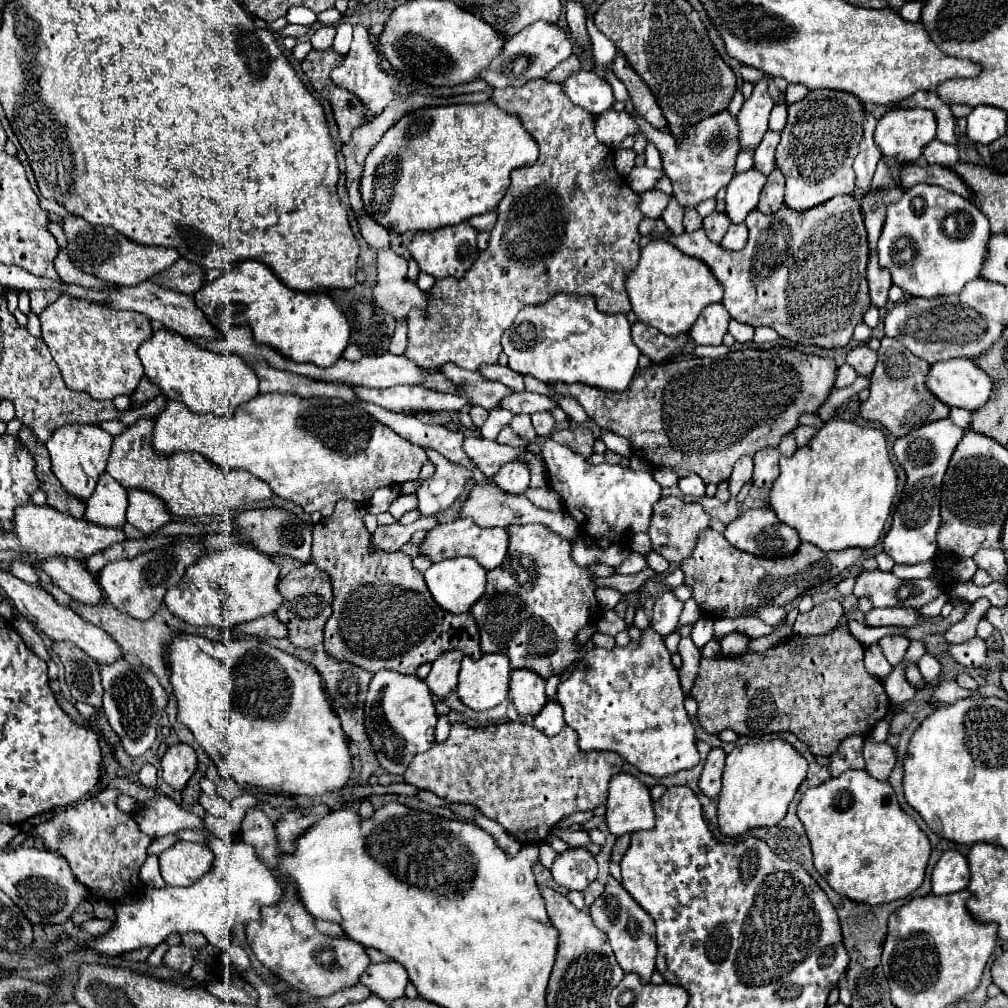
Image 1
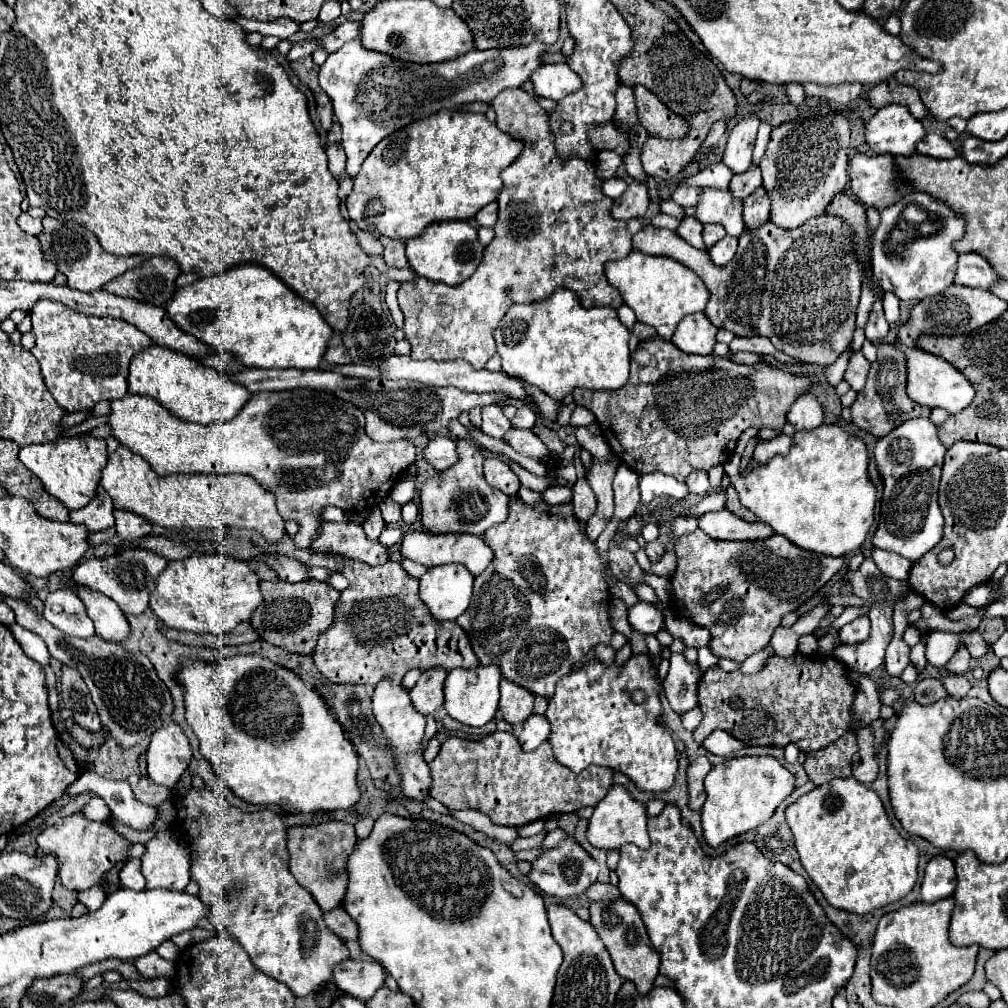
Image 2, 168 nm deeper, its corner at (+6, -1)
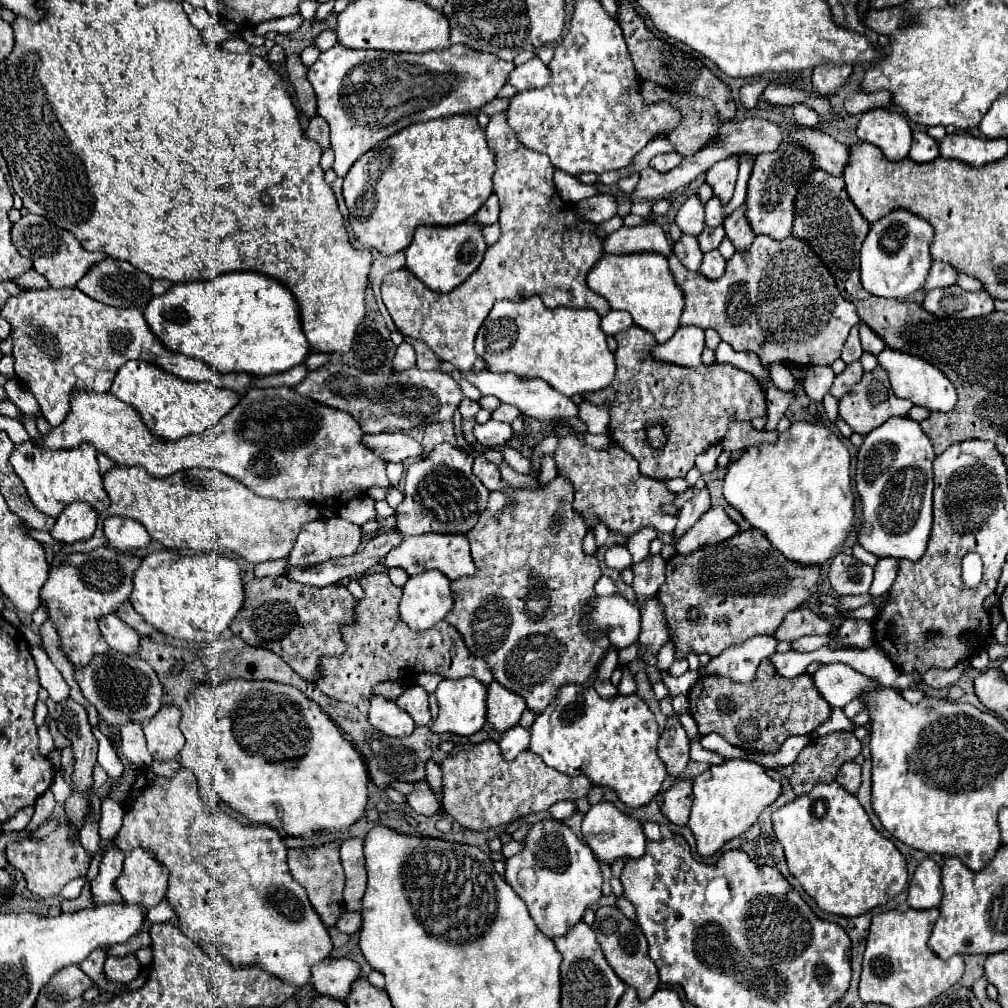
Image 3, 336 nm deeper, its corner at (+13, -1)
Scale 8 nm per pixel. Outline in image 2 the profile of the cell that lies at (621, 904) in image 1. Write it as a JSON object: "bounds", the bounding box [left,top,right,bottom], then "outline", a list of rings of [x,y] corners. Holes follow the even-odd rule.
{"bounds":[589,898,659,994],"outline":[[[615,898],[615,900],[609,900],[609,902],[593,902],[589,906],[589,912],[591,912],[589,922],[597,930],[597,934],[603,938],[605,948],[611,954],[615,970],[625,980],[631,980],[641,994],[649,992],[653,988],[653,980],[659,972],[659,954],[649,942],[647,928],[641,920],[639,910],[631,902],[627,902],[625,898]]]}

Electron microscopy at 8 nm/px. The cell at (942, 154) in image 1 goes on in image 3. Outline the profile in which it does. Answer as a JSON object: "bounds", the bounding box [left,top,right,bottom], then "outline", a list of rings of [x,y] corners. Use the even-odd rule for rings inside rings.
{"bounds":[908,132,938,164],"outline":[[[916,132],[908,156],[920,164],[932,162],[934,158],[938,158],[938,142],[934,138],[930,138],[926,132]]]}

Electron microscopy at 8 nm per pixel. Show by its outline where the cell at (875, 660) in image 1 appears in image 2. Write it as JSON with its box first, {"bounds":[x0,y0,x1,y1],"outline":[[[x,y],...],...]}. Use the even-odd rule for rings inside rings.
{"bounds":[829,558,909,676],"outline":[[[871,558],[863,560],[863,564],[861,564],[855,572],[851,572],[847,578],[849,578],[849,582],[851,582],[851,586],[853,586],[853,594],[859,596],[859,598],[863,598],[863,600],[869,602],[869,606],[871,606],[871,610],[869,610],[869,614],[867,614],[869,620],[871,620],[871,634],[869,634],[867,640],[857,642],[857,644],[845,644],[845,646],[837,648],[837,650],[835,650],[833,654],[829,654],[829,656],[837,656],[839,660],[845,660],[845,664],[847,664],[853,672],[857,672],[857,674],[863,676],[863,674],[871,674],[873,670],[877,670],[877,668],[883,664],[885,648],[887,648],[887,644],[889,644],[889,640],[891,640],[891,636],[893,636],[893,624],[891,624],[893,606],[899,602],[901,594],[909,592],[909,582],[905,582],[905,580],[895,580],[895,578],[885,576],[885,574],[875,566],[875,562],[873,562]]]}

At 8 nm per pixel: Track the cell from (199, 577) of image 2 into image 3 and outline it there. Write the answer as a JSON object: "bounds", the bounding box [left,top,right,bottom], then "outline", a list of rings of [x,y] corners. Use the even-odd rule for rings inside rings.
{"bounds":[128,550,244,643],"outline":[[[176,550],[150,552],[142,558],[140,568],[134,572],[132,584],[134,588],[128,600],[132,608],[158,632],[188,642],[210,643],[216,640],[230,626],[230,620],[238,614],[238,608],[242,608],[242,600],[244,600],[244,588],[242,588],[238,564],[232,558],[216,556],[216,554],[180,556]]]}

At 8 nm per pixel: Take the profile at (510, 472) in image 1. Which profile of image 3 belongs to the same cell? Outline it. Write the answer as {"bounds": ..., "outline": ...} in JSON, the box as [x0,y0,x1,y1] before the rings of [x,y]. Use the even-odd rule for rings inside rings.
{"bounds":[474,454,502,490],"outline":[[[480,454],[480,456],[474,458],[474,474],[476,474],[476,478],[478,478],[488,490],[500,490],[500,488],[502,488],[502,484],[500,484],[502,478],[500,478],[498,466],[492,464],[492,462],[488,462],[488,460],[484,458],[484,454]]]}

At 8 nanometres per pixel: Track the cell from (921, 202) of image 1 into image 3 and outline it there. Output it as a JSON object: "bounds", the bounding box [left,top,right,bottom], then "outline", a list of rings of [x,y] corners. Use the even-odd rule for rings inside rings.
{"bounds":[860,210,934,300],"outline":[[[894,210],[874,222],[860,250],[860,282],[866,292],[882,298],[904,300],[922,290],[932,258],[930,242],[934,230],[930,224],[906,210]]]}

